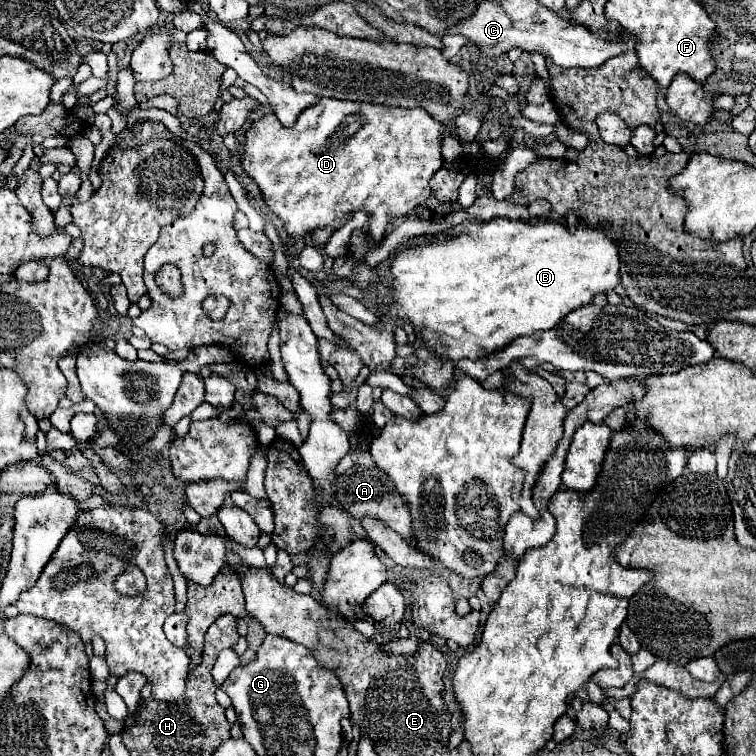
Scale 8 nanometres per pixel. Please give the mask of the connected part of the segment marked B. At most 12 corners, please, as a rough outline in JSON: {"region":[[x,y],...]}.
{"region":[[579,219],[399,251],[389,315],[479,359],[621,285]]}

